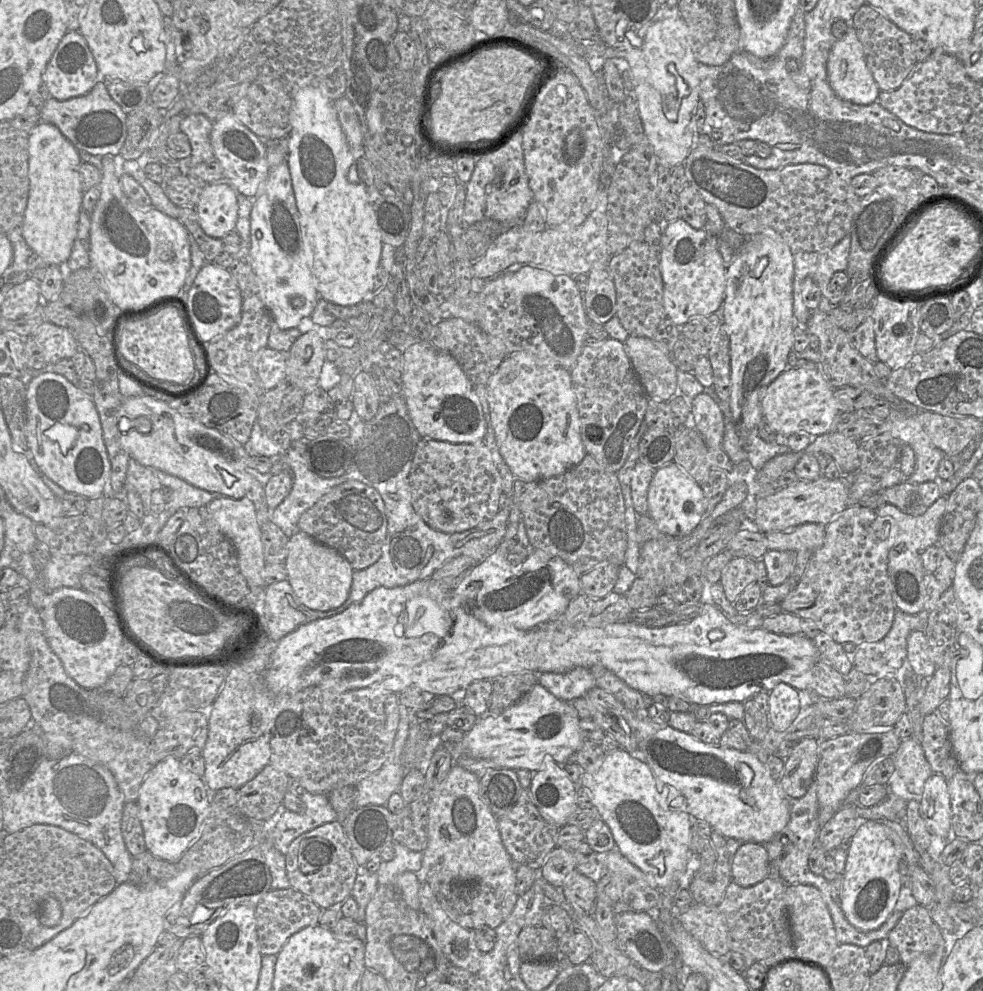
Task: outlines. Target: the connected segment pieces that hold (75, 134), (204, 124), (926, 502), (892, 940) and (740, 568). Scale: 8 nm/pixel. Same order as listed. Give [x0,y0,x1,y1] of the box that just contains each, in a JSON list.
[[40,81,127,157],[180,113,214,165],[880,481,942,516],[886,904,945,965],[719,557,756,602]]

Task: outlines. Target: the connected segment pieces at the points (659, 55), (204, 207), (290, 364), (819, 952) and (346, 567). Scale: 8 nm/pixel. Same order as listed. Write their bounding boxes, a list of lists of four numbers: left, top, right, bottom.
[[625,16,700,168],[195,183,237,238],[286,329,326,393],[786,885,839,968],[284,531,354,611]]

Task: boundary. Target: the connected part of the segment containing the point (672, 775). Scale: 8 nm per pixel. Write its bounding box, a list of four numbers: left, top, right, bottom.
[627,708,789,843]

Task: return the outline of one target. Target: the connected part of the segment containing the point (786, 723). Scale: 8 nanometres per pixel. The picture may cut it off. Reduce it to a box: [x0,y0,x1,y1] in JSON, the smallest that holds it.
[769,683,801,731]

